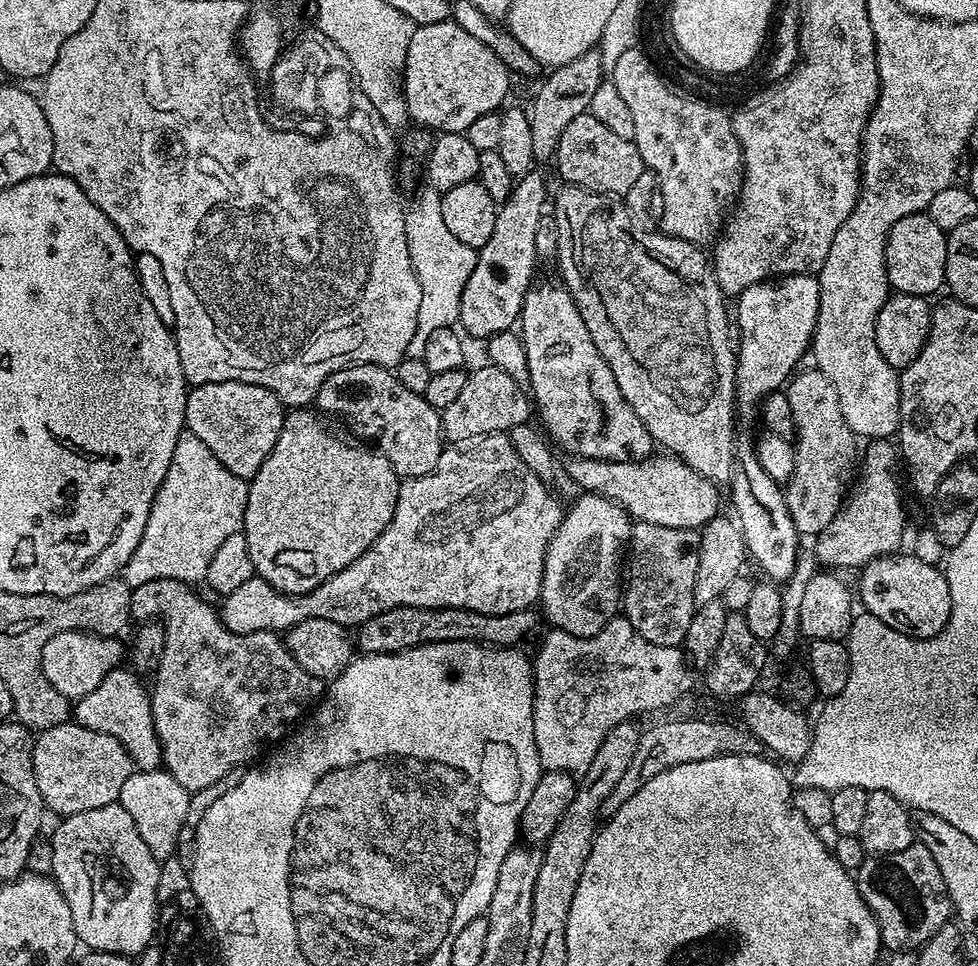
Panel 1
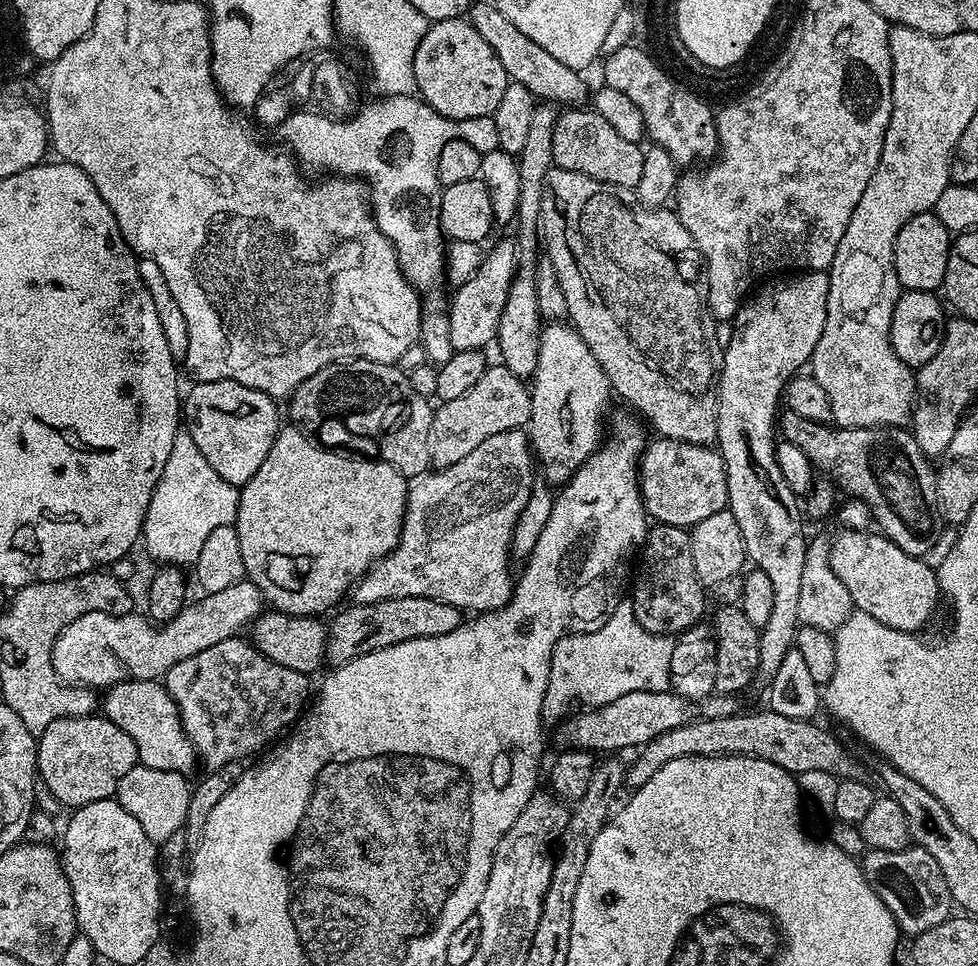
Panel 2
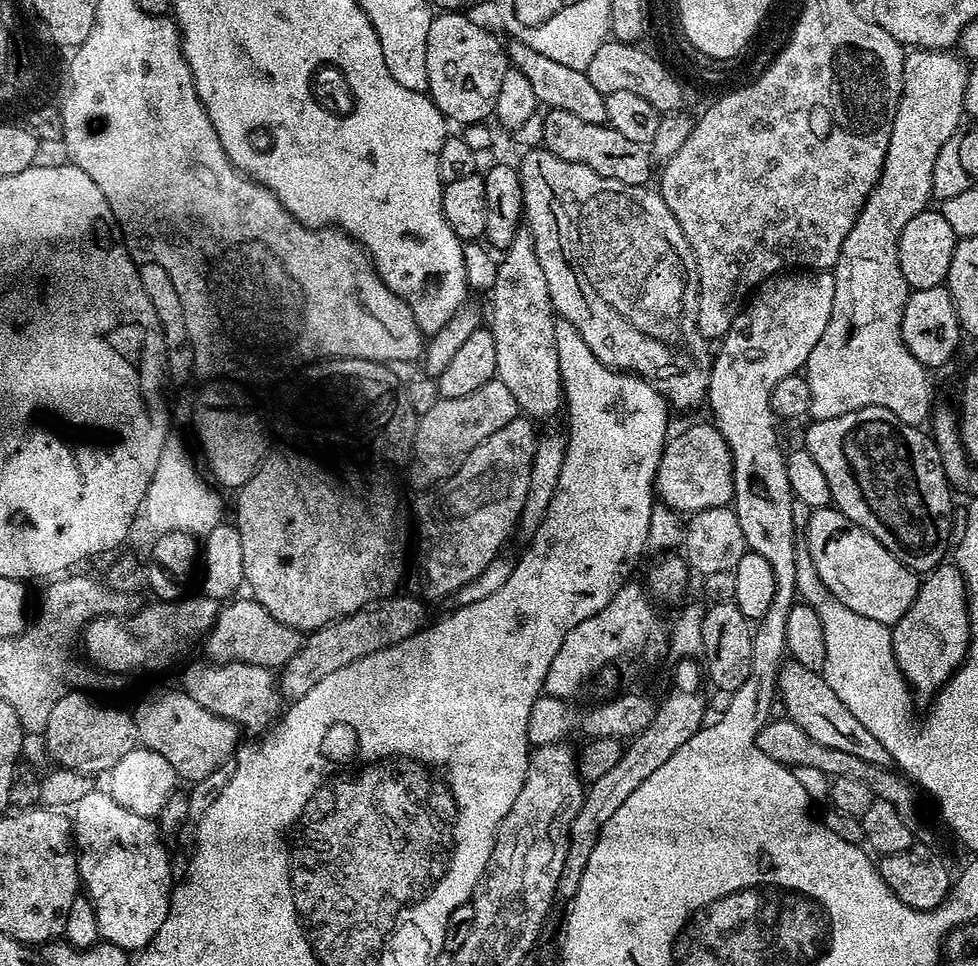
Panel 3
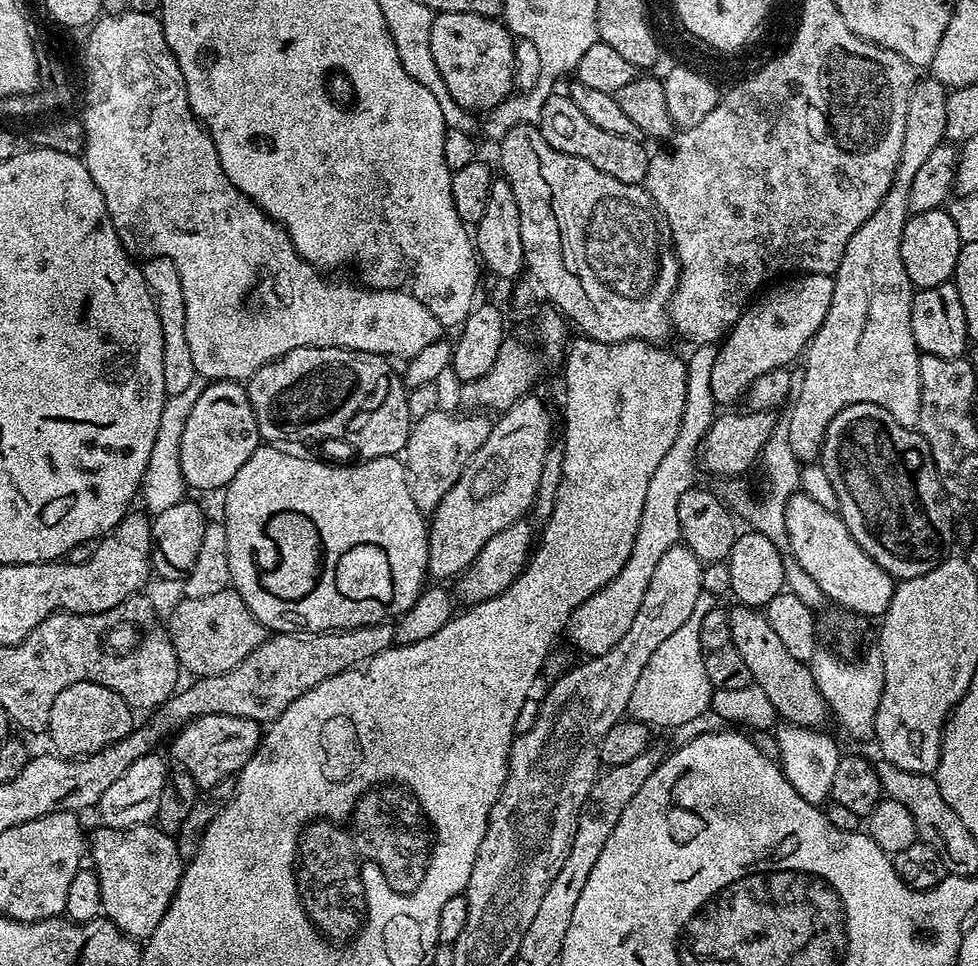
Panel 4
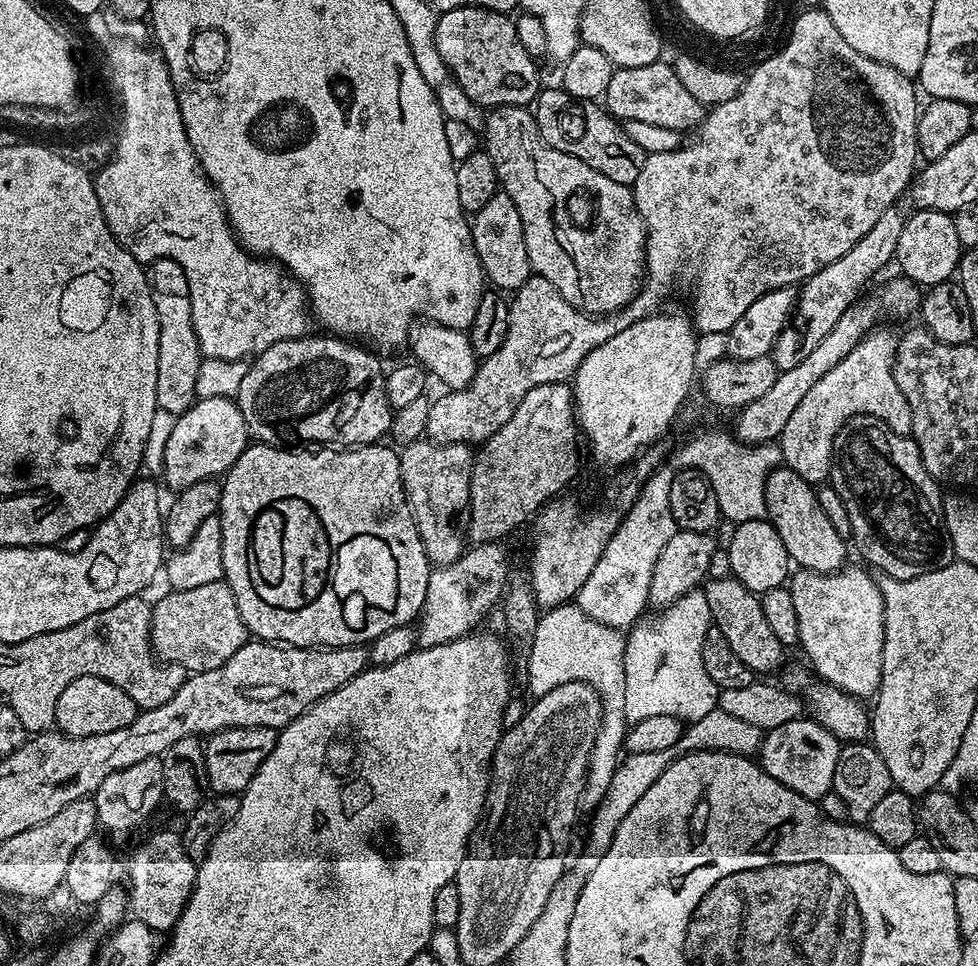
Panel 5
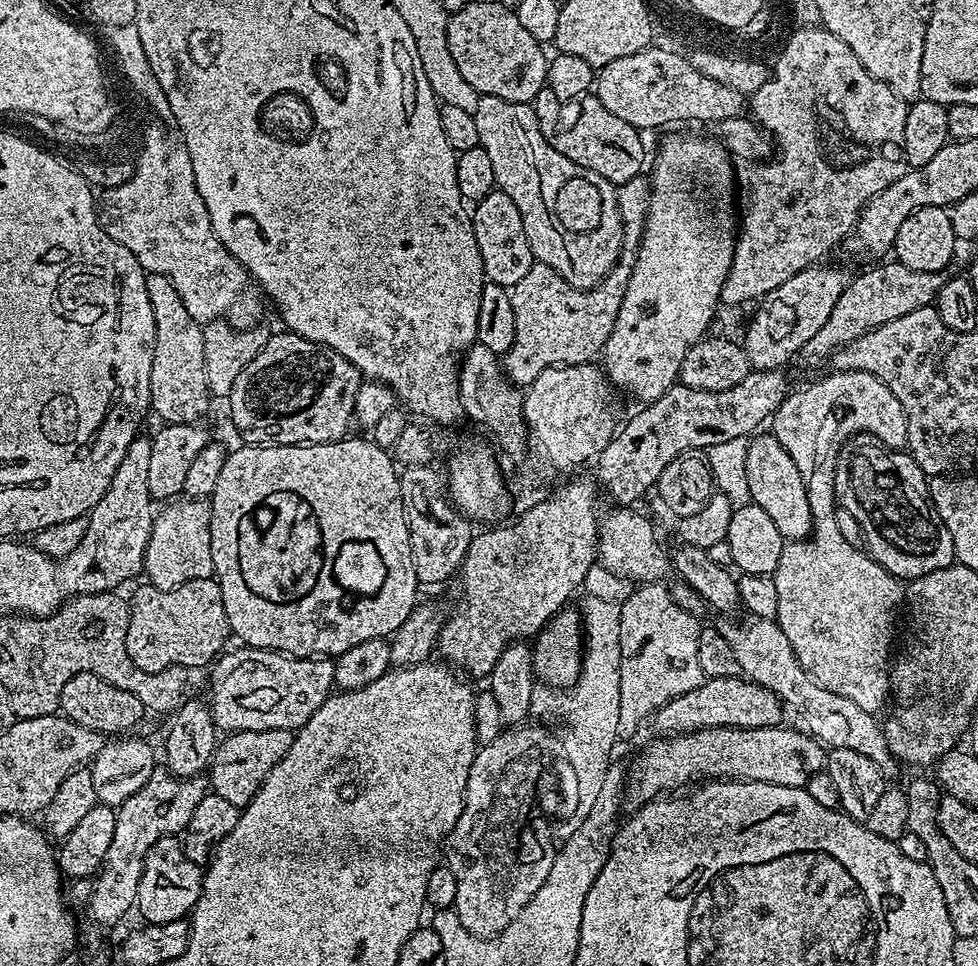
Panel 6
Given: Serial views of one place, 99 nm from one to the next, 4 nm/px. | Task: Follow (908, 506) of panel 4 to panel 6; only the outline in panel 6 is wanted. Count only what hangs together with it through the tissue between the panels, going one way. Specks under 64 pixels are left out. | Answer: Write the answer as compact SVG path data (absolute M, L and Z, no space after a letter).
M852 436L836 460L839 503L858 522L867 553L890 575L911 582L957 563L954 538L928 497L929 477L907 451L888 448L876 436Z

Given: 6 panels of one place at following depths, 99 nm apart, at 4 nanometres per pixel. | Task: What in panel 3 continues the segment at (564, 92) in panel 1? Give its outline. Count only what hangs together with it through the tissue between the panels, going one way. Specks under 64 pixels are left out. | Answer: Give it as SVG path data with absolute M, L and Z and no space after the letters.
M521 226L514 234L514 242L510 242L510 246L503 249L496 265L496 277L490 299L492 299L490 327L494 334L494 355L498 357L497 377L514 394L525 417L539 422L552 420L559 412L561 415L564 387L558 370L558 349L554 347L554 326L558 317L552 307L550 286L546 286L546 274L542 270L540 255L536 253L536 239L532 237L531 227Z

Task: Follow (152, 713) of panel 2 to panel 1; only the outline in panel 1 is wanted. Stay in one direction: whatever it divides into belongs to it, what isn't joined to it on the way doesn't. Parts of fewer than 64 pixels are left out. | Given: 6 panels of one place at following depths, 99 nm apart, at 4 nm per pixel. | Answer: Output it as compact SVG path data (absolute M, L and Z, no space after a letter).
M124 666L106 674L106 678L98 682L95 690L90 690L90 694L75 701L74 720L90 730L98 730L102 734L110 734L110 738L118 738L126 754L130 754L133 769L137 772L149 772L161 767L162 757L160 739L152 717L152 701L146 688L140 685L139 679L141 677L135 671Z

